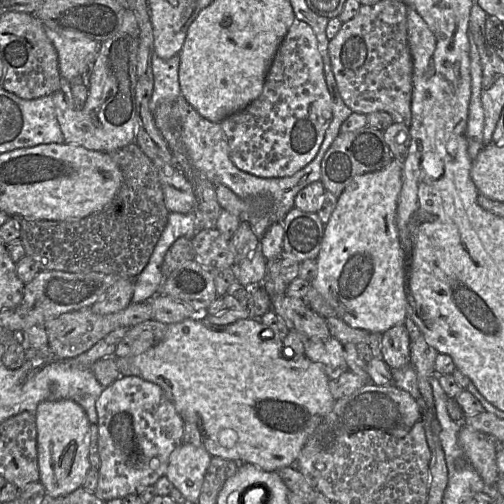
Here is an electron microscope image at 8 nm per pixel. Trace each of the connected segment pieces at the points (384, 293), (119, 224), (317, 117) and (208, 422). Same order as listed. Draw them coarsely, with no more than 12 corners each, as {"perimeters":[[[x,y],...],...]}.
{"perimeters":[[[403,163],[354,177],[316,289],[352,328],[405,324]],[[136,143],[105,152],[123,176],[77,220],[18,218],[39,271],[135,279],[168,220]],[[295,19],[261,95],[220,123],[258,177],[316,157],[332,99],[317,37]],[[261,317],[117,358],[212,457],[295,464],[336,399]]]}

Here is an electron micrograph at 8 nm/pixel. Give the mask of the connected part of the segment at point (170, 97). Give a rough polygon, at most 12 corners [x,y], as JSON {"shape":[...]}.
{"shape":[[180,56],[151,57],[154,78],[149,109],[182,95]]}

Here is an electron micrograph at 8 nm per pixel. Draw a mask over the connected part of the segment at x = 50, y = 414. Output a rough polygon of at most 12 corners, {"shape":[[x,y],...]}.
{"shape":[[73,400],[39,403],[39,481],[47,495],[83,485],[90,422]]}

